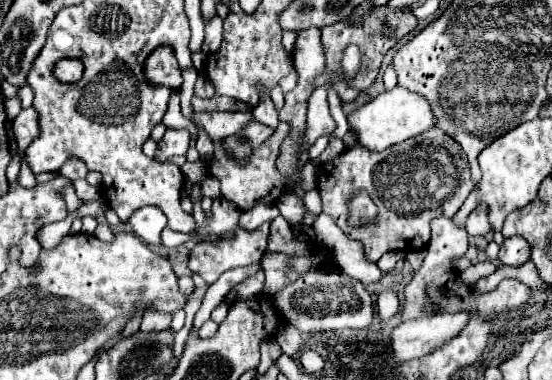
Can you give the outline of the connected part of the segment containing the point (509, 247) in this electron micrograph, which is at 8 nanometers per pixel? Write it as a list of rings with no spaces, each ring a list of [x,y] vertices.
[[[521,236],[505,238],[501,252],[499,252],[499,260],[507,266],[521,266],[521,264],[529,262],[531,260],[529,242],[525,242],[525,238],[521,238]]]

